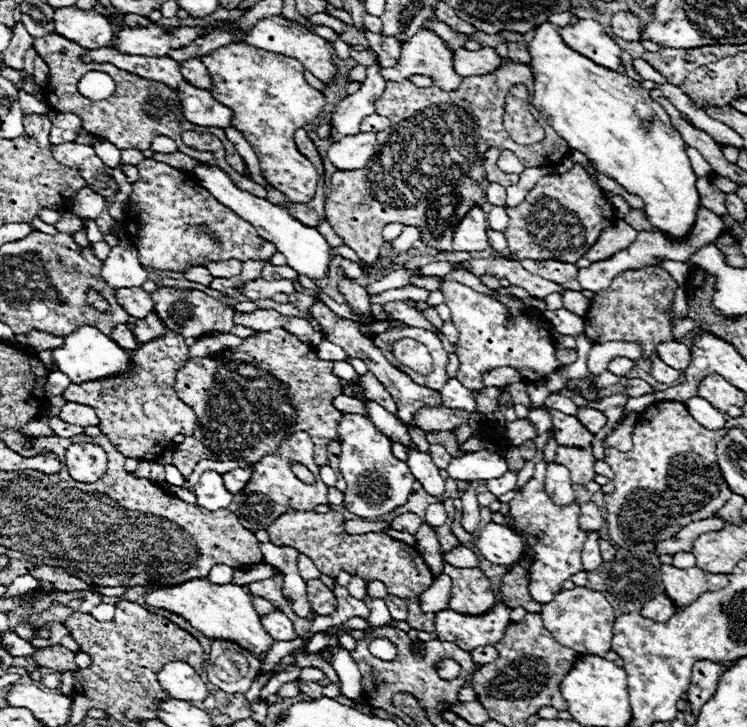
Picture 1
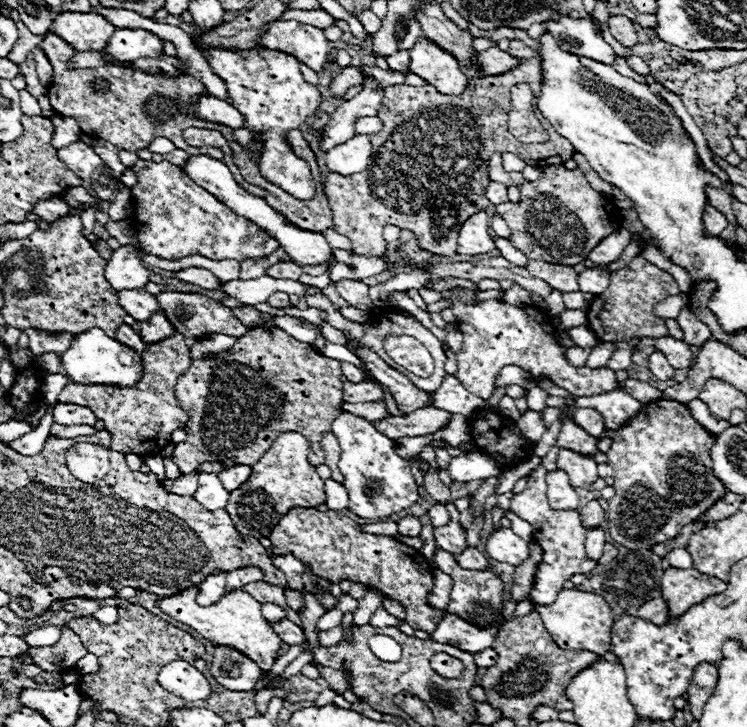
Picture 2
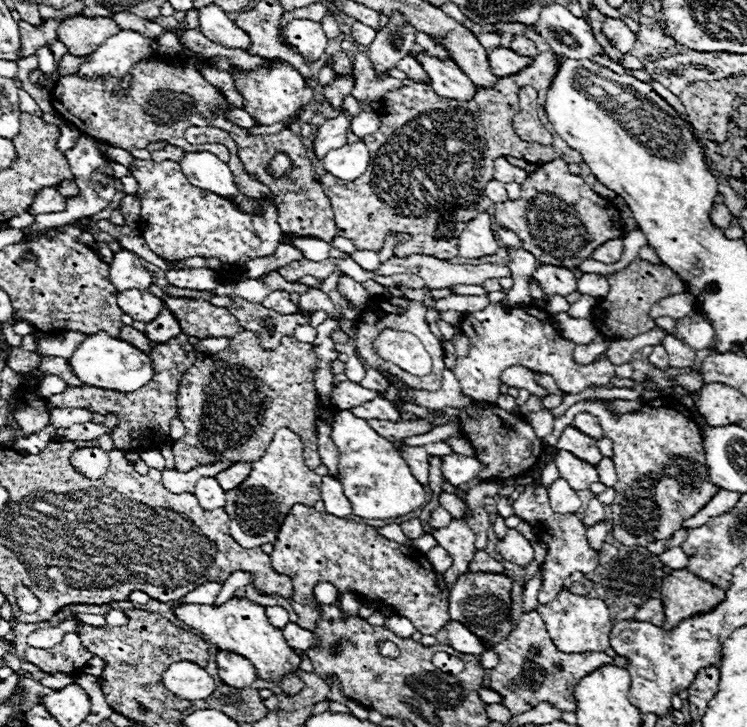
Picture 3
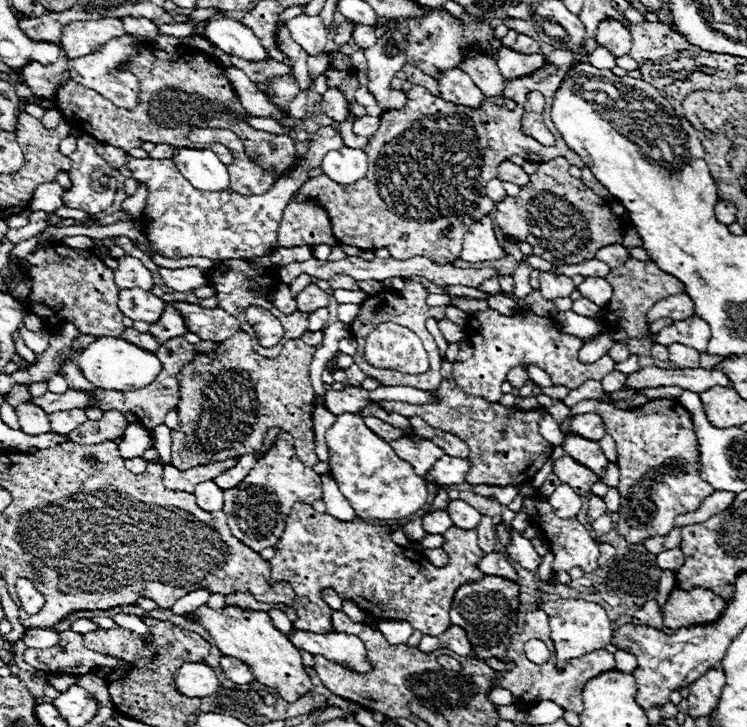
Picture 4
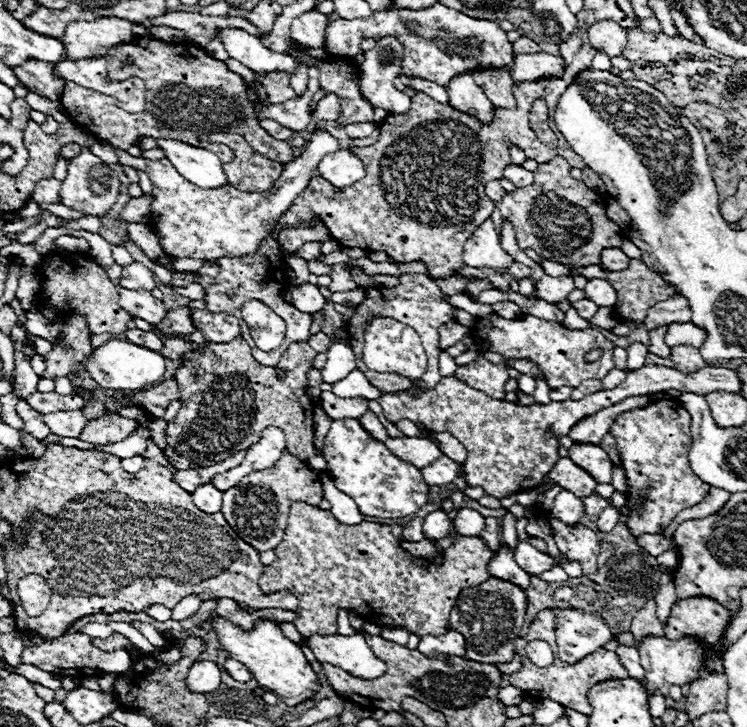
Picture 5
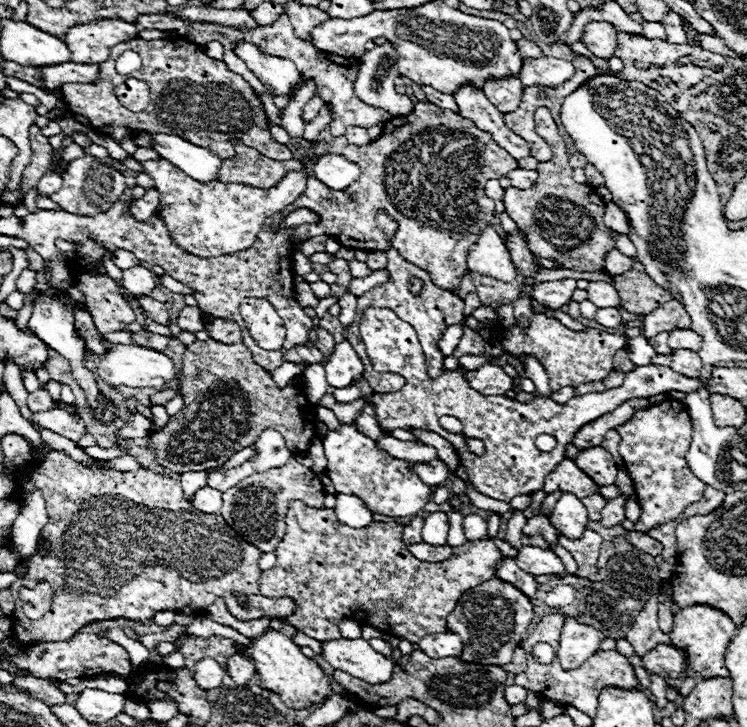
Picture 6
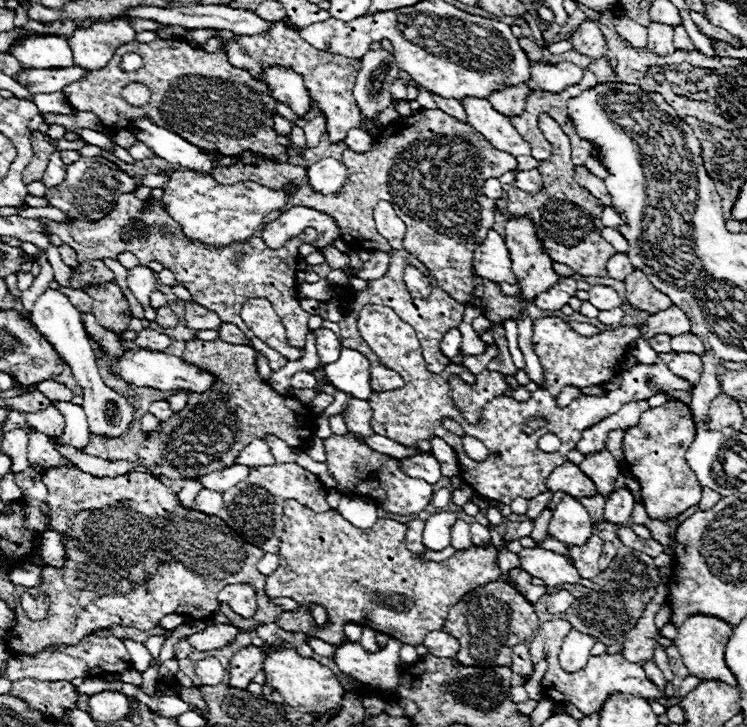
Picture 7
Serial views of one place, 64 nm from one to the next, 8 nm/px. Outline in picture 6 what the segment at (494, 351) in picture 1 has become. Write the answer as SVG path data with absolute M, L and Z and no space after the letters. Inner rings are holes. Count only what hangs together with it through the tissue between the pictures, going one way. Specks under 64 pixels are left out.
M536 314L530 322L528 332L522 332L518 326L510 329L501 327L500 348L509 355L536 356L544 366L550 382L550 390L558 392L562 386L580 386L588 382L602 382L610 376L614 354L620 348L626 348L628 338L624 334L608 334L600 330L588 332L574 332L560 324L556 318L548 318L544 314ZM486 364L476 372L466 372L466 378L468 384L482 396L506 394L510 390L510 376L504 370L500 370L500 366Z

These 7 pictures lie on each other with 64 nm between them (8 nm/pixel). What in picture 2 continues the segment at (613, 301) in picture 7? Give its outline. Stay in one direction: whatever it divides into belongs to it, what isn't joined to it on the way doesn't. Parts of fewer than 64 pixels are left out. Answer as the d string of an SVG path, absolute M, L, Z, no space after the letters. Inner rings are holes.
M588 268L582 274L578 274L578 284L580 284L580 292L590 292L598 296L610 284L610 272L600 268Z

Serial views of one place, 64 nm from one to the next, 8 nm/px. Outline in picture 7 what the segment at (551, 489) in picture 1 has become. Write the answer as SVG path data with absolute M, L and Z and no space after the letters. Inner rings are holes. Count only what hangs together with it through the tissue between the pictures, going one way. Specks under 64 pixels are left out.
M564 496L554 508L548 524L548 536L568 546L584 546L592 536L592 522L586 508L572 496Z

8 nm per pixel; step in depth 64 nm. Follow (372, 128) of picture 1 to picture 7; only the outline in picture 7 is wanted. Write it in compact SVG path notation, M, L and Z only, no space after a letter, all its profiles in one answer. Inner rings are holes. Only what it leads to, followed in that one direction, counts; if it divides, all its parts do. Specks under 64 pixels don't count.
M352 128L352 130L348 132L348 136L346 136L344 142L346 142L346 146L348 146L350 150L354 150L354 152L358 152L358 154L364 154L364 152L368 152L370 146L374 144L374 138L372 138L368 132L360 130L360 128Z

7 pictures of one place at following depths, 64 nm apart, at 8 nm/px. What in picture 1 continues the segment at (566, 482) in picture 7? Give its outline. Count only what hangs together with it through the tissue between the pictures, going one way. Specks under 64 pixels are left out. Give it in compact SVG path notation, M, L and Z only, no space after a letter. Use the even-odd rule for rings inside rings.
M558 446L556 450L556 464L562 464L570 470L572 484L588 484L594 480L594 462L596 458L592 456L592 448L580 450L580 448L568 448L568 446Z

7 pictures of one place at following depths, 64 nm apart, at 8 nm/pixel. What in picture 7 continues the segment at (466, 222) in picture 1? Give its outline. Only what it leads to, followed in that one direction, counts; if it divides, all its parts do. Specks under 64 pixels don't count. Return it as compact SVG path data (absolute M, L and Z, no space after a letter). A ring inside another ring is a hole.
M494 230L488 232L484 244L480 244L480 248L474 252L472 266L480 278L486 278L492 282L516 284L510 252L504 244L504 238Z

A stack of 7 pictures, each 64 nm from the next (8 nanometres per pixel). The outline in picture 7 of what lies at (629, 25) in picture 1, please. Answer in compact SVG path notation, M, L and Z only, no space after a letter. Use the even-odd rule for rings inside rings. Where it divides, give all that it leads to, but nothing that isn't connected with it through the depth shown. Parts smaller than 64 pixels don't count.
M584 20L574 32L570 32L568 42L574 46L576 52L588 58L602 58L606 52L606 42L600 28L590 20Z

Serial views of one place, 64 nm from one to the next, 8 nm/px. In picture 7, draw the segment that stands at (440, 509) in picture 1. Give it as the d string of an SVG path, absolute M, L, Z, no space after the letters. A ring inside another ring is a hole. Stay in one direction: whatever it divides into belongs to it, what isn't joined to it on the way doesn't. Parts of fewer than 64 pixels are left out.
M438 512L432 514L426 520L426 528L424 528L424 546L428 550L440 552L444 548L450 546L450 530L456 524L458 516L454 512Z

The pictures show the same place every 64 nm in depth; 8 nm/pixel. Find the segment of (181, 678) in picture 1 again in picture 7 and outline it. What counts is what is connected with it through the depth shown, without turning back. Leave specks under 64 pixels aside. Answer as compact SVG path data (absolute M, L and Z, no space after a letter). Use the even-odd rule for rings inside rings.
M208 656L196 664L196 674L202 684L220 684L226 676L226 668L218 658Z

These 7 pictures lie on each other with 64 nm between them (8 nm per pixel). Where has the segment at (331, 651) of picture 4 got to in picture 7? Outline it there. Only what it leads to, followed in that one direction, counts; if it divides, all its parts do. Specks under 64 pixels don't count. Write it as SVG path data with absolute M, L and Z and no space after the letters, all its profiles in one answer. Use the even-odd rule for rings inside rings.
M390 640L388 648L366 654L360 644L344 644L336 650L336 664L342 672L352 674L362 680L368 688L376 692L394 692L400 686L400 660L398 660L400 640Z

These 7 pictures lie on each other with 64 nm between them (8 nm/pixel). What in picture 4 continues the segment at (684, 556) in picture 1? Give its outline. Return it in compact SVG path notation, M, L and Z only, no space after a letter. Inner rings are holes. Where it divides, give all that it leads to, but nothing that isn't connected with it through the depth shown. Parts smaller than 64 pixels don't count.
M672 548L672 550L660 552L660 554L656 556L656 561L662 570L672 570L672 572L674 572L680 564L684 564L682 558L684 558L682 552L680 552L678 548Z

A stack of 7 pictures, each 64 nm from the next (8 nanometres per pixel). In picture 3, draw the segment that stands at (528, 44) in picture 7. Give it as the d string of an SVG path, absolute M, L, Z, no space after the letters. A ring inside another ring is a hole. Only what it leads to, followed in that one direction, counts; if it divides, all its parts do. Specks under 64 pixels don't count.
M516 36L516 38L512 40L510 48L512 48L514 52L524 52L524 56L536 56L536 54L540 54L538 48L536 48L536 44L534 44L532 40L524 38L524 36Z

